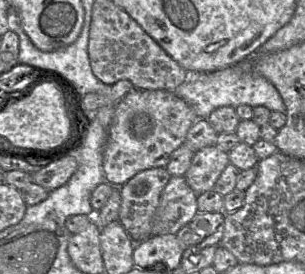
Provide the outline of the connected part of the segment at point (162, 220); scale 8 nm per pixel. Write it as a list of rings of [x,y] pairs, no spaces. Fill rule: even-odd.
[[[172,176],[164,187],[152,219],[151,236],[177,234],[198,213],[197,194],[184,176]]]

